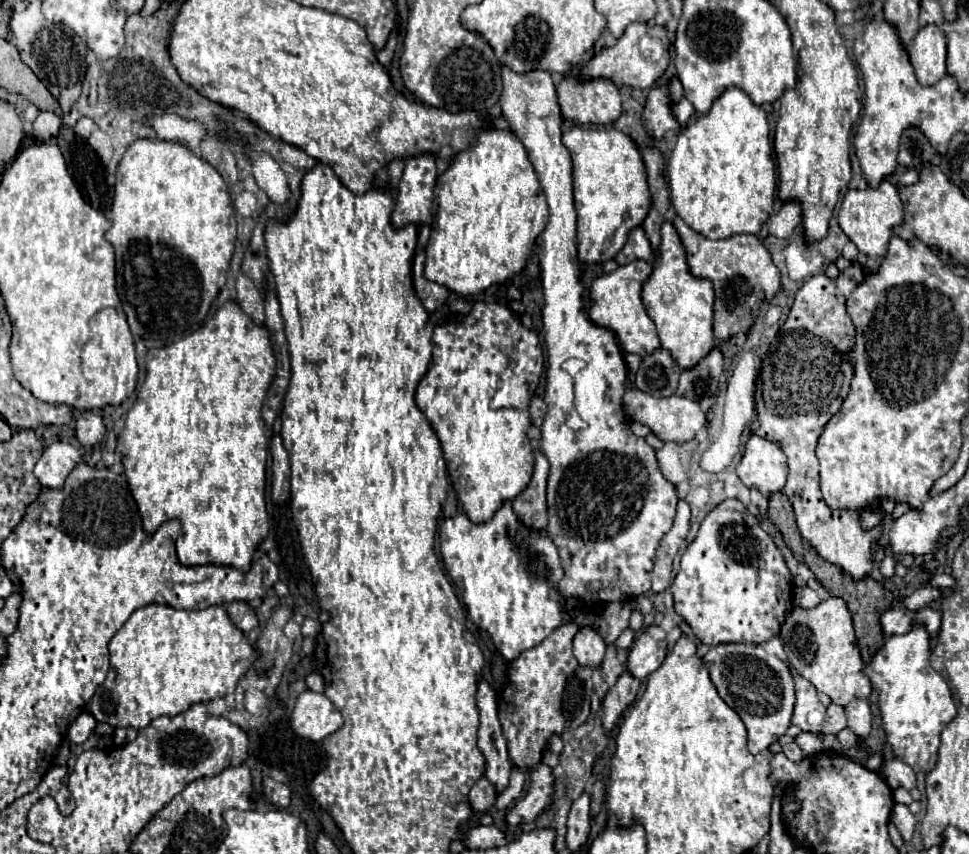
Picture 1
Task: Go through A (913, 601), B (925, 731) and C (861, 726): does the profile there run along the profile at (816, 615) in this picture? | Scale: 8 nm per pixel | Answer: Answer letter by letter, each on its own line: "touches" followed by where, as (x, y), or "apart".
A: apart
B: touches (866, 676)
C: touches (856, 698)

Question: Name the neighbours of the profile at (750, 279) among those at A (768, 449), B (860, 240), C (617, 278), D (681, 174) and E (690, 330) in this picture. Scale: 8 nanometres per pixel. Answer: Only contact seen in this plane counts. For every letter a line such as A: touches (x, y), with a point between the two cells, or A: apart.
A: apart
B: apart
C: apart
D: touches (706, 236)
E: touches (697, 276)

